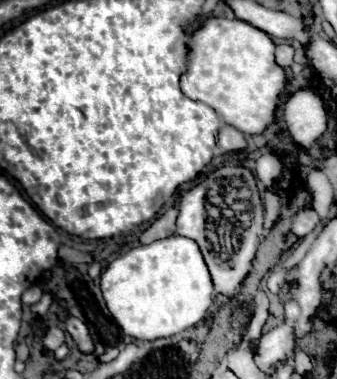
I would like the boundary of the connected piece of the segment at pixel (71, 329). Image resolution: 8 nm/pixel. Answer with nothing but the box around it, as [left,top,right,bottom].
[66,315,94,353]

